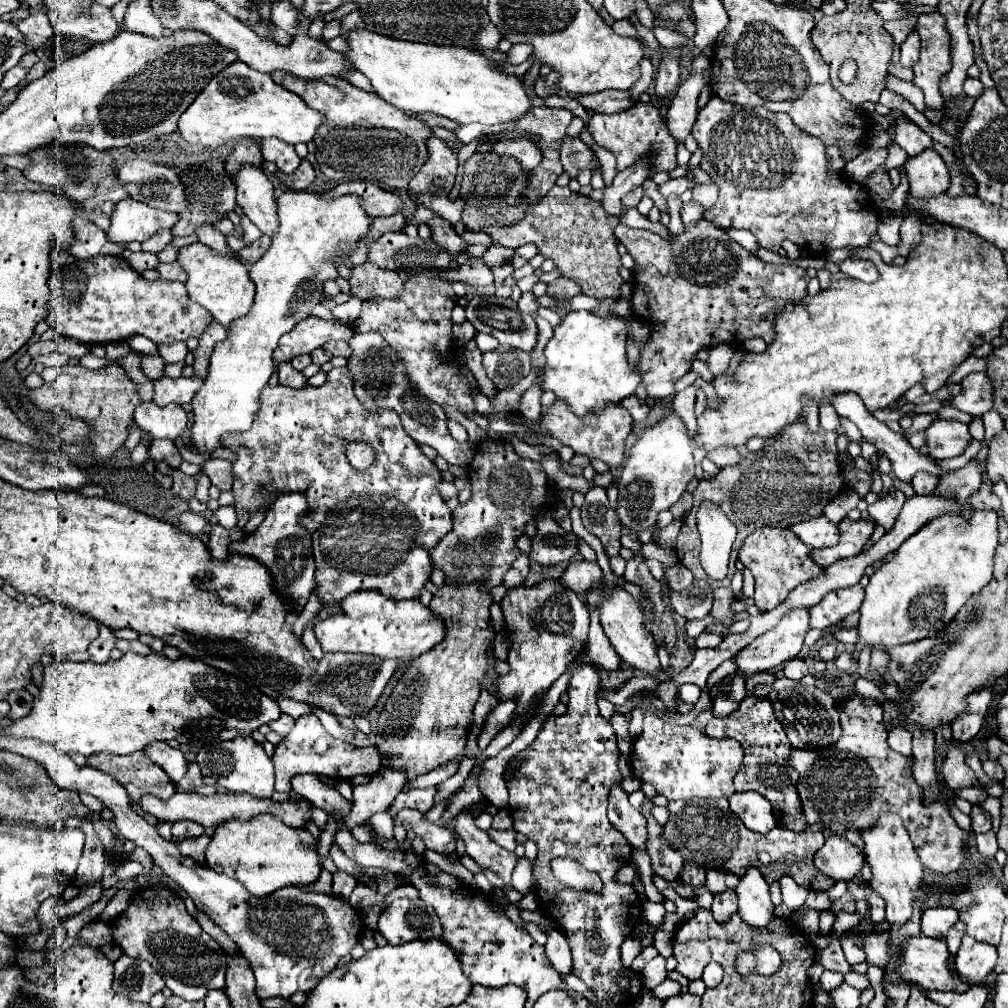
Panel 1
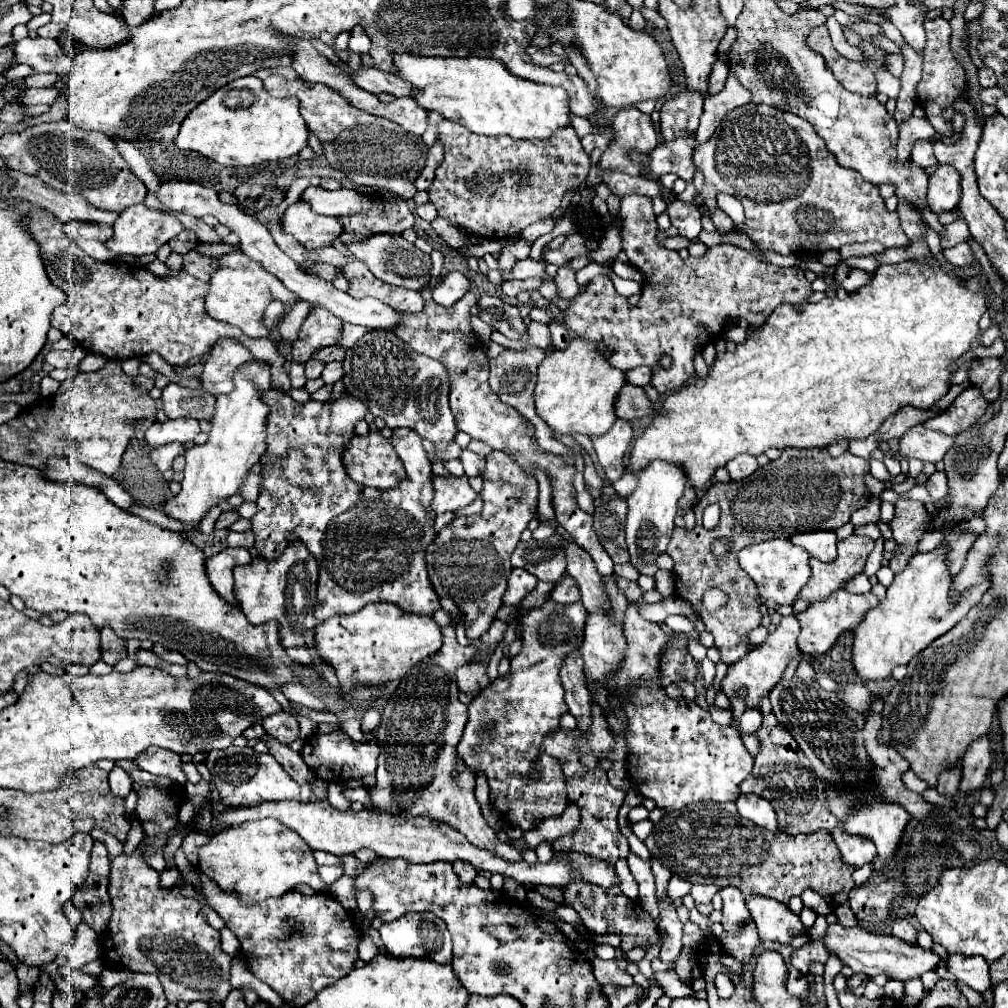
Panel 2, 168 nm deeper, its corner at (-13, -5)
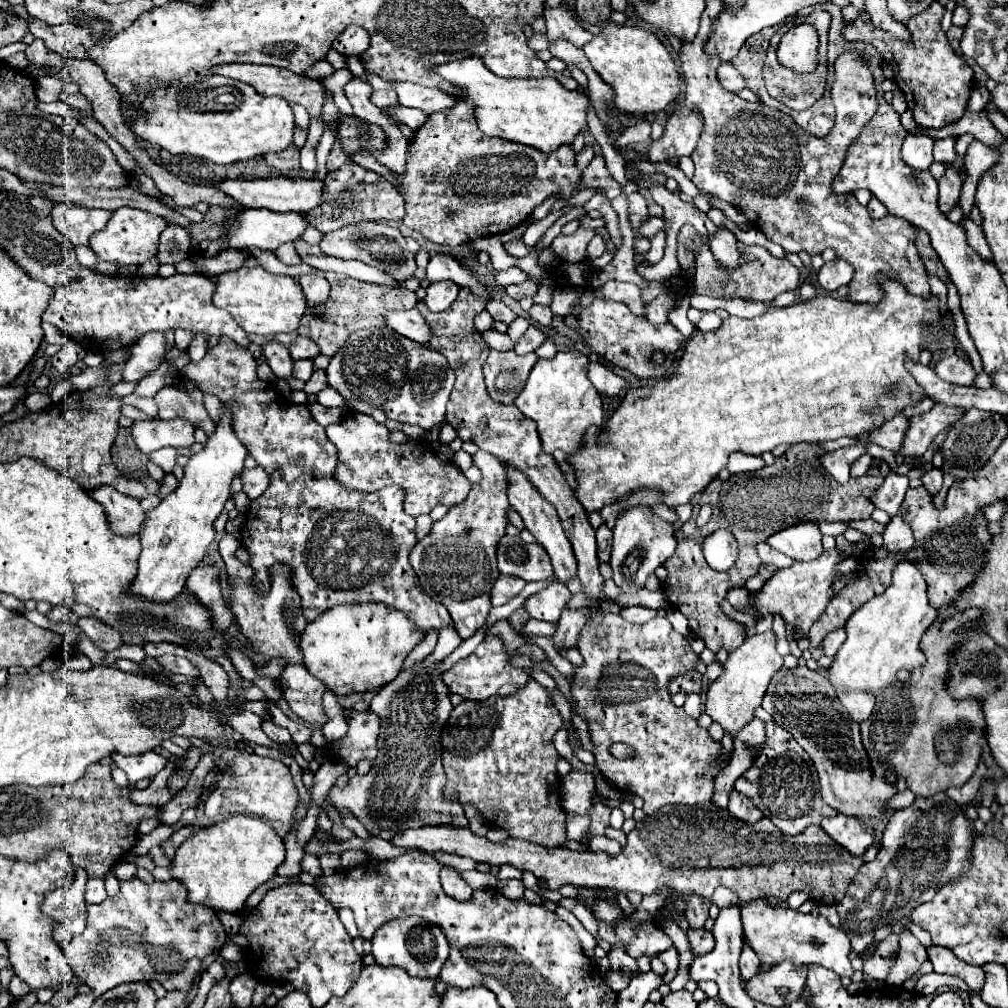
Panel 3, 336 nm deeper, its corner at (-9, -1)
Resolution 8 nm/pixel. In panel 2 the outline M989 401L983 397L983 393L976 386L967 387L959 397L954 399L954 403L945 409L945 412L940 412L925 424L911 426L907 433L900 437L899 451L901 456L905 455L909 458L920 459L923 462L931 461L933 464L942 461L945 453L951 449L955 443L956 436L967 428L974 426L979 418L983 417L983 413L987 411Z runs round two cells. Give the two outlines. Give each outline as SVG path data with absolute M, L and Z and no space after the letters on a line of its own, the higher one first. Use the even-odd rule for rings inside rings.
M976 386L967 387L954 403L928 421L925 427L934 431L946 433L948 436L958 436L962 431L974 426L983 413L987 411L989 401L983 397L983 393Z
M918 424L911 426L907 433L902 434L898 453L901 456L936 464L943 460L955 440L956 436L948 436L946 433L927 429L924 424Z

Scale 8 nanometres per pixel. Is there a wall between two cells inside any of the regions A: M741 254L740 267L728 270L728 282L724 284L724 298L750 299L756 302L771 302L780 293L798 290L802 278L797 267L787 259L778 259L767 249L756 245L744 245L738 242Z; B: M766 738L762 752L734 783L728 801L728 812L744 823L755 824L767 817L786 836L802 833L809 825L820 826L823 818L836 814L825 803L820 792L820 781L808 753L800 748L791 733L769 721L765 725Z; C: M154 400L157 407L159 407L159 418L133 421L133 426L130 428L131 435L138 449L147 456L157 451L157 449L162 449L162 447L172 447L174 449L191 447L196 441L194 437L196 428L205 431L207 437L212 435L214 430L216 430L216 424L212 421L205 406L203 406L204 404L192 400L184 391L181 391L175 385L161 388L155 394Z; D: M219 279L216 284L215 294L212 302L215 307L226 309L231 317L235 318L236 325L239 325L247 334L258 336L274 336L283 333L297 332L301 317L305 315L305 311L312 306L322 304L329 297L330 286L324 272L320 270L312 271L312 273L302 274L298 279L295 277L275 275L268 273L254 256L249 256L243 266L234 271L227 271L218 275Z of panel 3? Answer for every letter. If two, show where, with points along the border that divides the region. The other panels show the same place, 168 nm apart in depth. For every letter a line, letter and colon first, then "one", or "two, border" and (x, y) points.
A: one
B: two, border (734, 790), (736, 789), (744, 794), (763, 815)
C: two, border (159, 418), (168, 419), (180, 416), (188, 420), (195, 428)
D: two, border (298, 279), (303, 293), (308, 307)

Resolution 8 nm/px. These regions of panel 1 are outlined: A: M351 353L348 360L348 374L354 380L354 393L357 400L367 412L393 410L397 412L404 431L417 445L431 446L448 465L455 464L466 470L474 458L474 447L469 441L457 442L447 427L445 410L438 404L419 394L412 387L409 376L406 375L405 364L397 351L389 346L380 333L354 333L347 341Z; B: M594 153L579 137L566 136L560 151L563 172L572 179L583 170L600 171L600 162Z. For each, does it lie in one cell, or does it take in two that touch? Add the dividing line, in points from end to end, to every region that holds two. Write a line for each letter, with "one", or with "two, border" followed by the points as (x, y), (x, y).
A: one
B: one

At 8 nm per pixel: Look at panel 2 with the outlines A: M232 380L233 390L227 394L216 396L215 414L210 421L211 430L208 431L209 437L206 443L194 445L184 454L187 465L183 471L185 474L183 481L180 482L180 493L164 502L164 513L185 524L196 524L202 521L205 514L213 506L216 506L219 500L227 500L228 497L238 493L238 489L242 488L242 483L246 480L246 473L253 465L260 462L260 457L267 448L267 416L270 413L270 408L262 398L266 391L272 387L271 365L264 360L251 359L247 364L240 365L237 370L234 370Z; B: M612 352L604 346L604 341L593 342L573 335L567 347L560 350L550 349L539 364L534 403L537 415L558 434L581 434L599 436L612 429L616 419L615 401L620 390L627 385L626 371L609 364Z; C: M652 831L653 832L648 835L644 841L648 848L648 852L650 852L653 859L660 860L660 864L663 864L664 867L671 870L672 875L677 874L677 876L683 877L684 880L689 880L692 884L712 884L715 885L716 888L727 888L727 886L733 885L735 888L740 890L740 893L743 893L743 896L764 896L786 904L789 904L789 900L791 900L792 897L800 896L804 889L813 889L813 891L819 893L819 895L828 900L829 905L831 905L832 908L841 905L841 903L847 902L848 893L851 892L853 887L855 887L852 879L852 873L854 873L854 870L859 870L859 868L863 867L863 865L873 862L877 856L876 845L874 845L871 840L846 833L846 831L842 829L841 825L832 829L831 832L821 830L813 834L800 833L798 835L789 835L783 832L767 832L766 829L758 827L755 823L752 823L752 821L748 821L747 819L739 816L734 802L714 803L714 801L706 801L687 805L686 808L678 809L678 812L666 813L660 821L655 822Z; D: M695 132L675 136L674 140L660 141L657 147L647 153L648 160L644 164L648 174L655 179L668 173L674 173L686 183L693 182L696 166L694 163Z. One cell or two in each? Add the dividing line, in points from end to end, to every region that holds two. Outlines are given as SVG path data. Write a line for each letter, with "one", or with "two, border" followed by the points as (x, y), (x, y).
A: one
B: one
C: two, border (831, 832), (831, 837), (839, 851), (840, 858), (853, 870)
D: one

